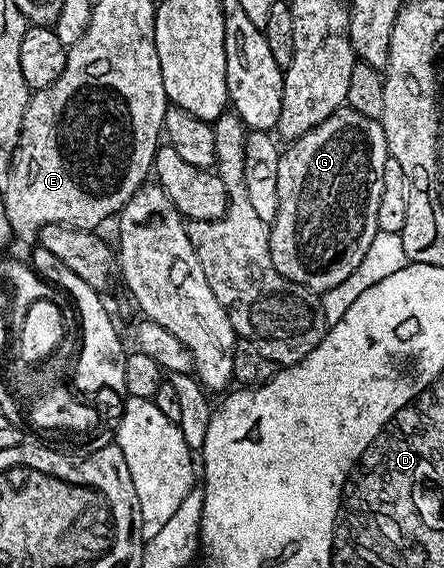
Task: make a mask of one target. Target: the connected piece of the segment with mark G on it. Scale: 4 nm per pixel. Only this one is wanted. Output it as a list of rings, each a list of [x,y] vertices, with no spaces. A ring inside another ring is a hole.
[[[346,105],[340,107],[335,113],[331,113],[331,117],[327,117],[327,121],[323,121],[315,129],[303,133],[303,137],[292,140],[286,147],[289,148],[284,148],[281,151],[281,160],[279,161],[279,213],[269,228],[271,261],[275,265],[275,269],[279,269],[279,273],[283,273],[283,277],[303,285],[308,291],[322,293],[334,289],[341,281],[346,281],[352,271],[359,267],[360,261],[367,254],[367,249],[371,248],[371,241],[374,240],[378,231],[377,214],[379,213],[379,197],[383,193],[383,169],[391,158],[387,137],[378,120],[363,117],[363,113],[355,113],[355,109]]]

